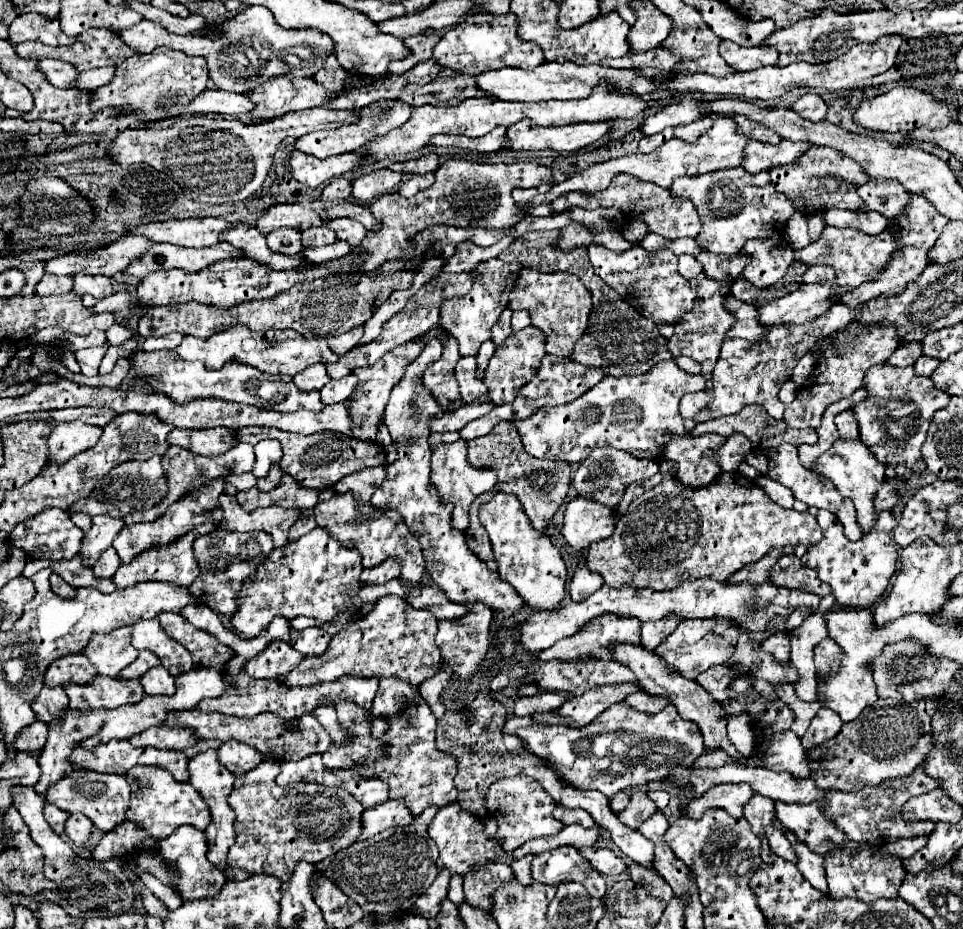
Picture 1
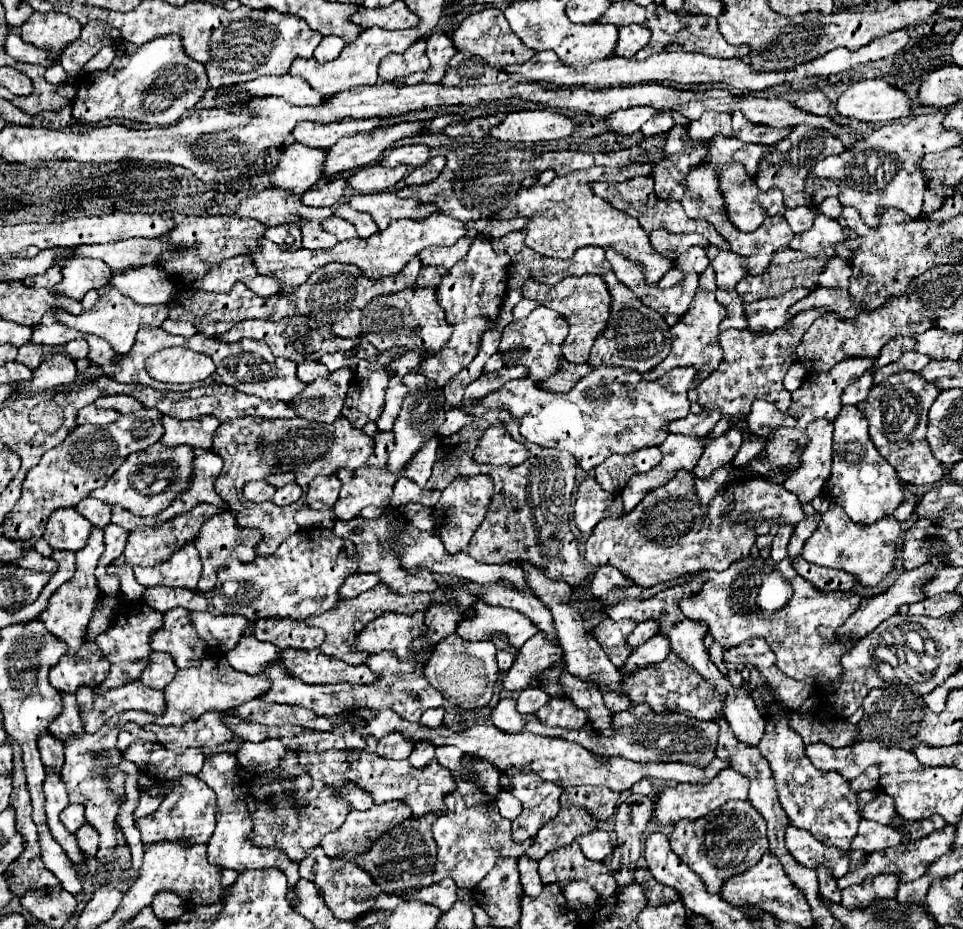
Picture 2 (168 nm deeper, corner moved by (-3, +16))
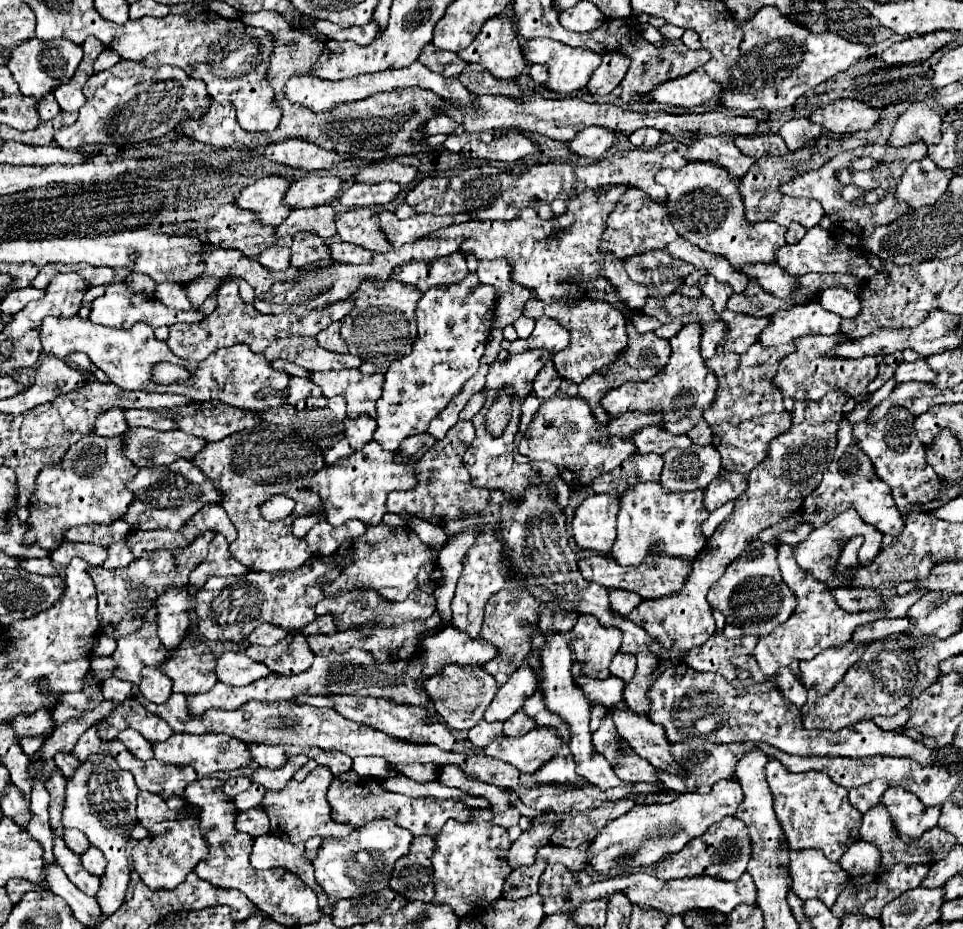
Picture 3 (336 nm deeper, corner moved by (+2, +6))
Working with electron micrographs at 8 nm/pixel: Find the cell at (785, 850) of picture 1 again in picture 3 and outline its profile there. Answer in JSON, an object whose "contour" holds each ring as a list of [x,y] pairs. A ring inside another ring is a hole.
{"contour":[[[790,850],[788,872],[792,890],[802,898],[820,898],[828,908],[848,884],[848,874],[838,862],[830,862],[822,850]]]}

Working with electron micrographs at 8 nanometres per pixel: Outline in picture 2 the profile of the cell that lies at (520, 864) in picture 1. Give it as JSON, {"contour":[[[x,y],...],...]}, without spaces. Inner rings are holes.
{"contour":[[[519,858],[519,874],[521,874],[521,888],[529,898],[537,898],[543,890],[539,872],[537,872],[537,864],[533,864],[533,860],[521,860]]]}

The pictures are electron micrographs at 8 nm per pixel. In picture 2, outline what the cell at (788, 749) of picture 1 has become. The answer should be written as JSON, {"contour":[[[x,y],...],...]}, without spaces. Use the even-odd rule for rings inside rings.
{"contour":[[[781,720],[781,724],[767,722],[765,736],[759,744],[759,752],[767,758],[773,770],[779,802],[787,812],[791,826],[811,832],[823,844],[849,850],[849,844],[857,834],[861,822],[861,816],[857,812],[859,798],[857,792],[851,790],[849,782],[837,772],[817,770],[805,756],[805,744],[801,736],[789,732],[789,728],[785,728],[785,720]]]}

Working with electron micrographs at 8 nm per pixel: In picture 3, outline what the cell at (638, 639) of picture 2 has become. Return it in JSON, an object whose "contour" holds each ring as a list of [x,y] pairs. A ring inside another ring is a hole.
{"contour":[[[618,652],[612,658],[612,664],[610,664],[610,674],[612,676],[620,676],[622,680],[630,682],[632,676],[634,676],[634,670],[636,670],[636,656],[634,654]]]}

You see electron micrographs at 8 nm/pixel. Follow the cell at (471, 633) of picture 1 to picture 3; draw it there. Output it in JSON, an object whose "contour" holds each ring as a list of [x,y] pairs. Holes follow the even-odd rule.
{"contour":[[[446,664],[438,674],[424,680],[424,688],[426,688],[428,696],[434,700],[438,716],[442,716],[442,720],[450,728],[470,730],[472,726],[476,726],[482,720],[484,710],[488,708],[488,704],[492,702],[496,690],[498,690],[498,684],[496,684],[496,678],[492,678],[492,674],[488,674],[484,670],[484,666],[480,666],[480,664],[474,664],[474,666]]]}

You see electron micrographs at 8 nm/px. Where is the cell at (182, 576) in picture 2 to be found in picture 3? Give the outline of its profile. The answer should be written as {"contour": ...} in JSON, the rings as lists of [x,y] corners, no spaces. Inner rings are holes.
{"contour":[[[186,586],[184,590],[166,590],[164,594],[160,594],[160,598],[156,598],[158,638],[168,652],[180,644],[186,628],[190,626],[190,602],[192,596]]]}

